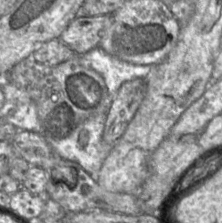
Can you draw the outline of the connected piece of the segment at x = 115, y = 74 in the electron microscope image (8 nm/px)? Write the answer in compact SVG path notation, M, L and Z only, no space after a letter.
M99 46L81 55L80 62L103 77L107 87L109 103L113 101L124 82L135 78L146 79L153 68L153 65L135 65L123 61L109 55Z

